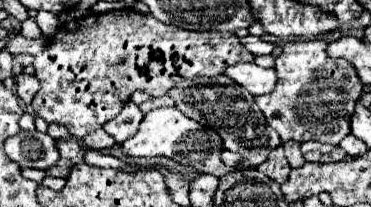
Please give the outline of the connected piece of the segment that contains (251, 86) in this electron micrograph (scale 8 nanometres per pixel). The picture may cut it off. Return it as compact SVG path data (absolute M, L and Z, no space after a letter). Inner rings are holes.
M237 63L225 69L225 75L231 77L235 83L251 91L253 95L271 93L277 81L275 69L263 69L255 63Z

